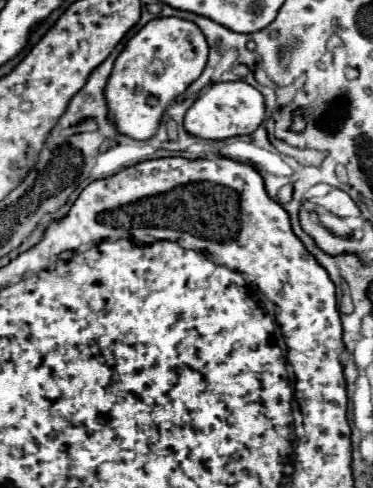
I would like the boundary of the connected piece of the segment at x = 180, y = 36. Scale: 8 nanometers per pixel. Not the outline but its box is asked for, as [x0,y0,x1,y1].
[105,18,209,140]

